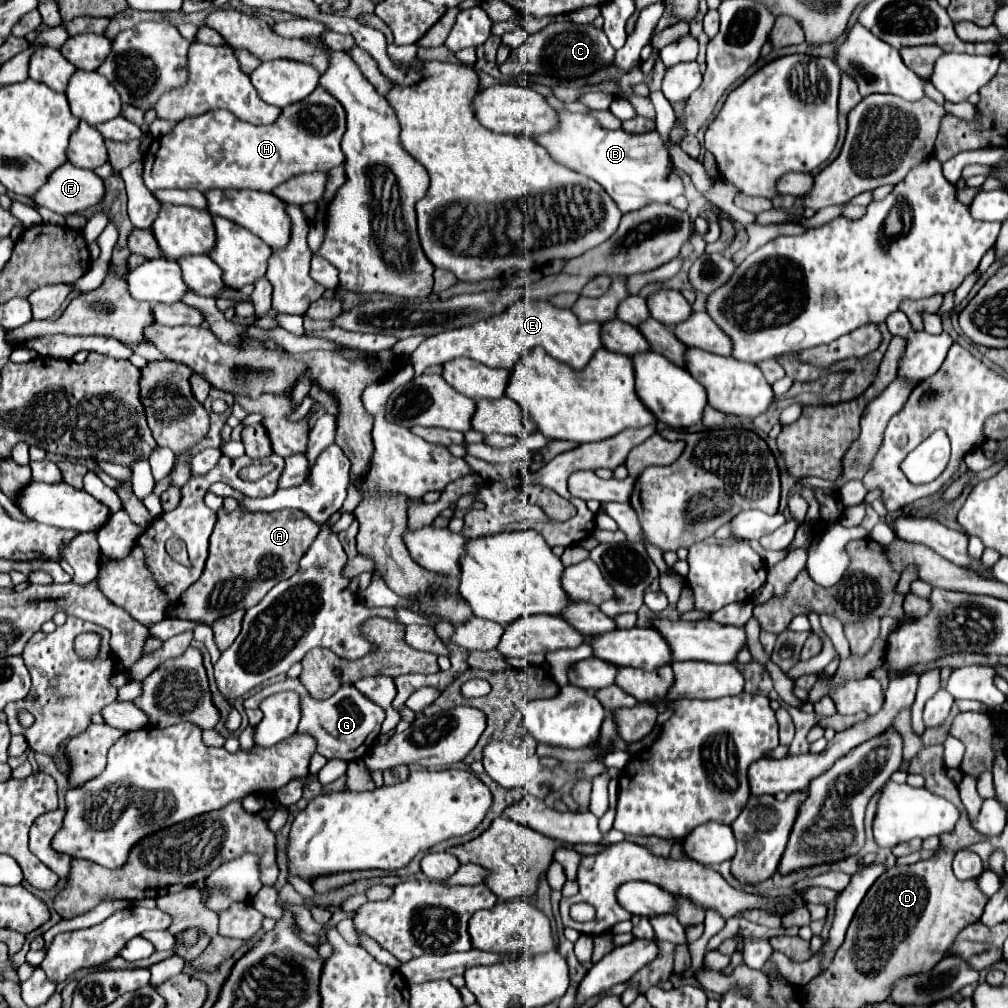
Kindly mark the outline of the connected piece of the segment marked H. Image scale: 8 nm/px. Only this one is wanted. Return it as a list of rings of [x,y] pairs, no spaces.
[[[317,88],[313,96],[307,96],[301,100],[301,104],[291,104],[289,108],[283,108],[281,120],[271,126],[253,126],[245,124],[243,120],[237,120],[231,112],[225,110],[213,110],[205,112],[201,116],[185,118],[173,128],[173,132],[155,138],[149,150],[145,152],[143,160],[143,182],[151,192],[167,190],[167,188],[179,188],[179,190],[201,190],[209,192],[213,188],[219,190],[259,190],[259,192],[273,192],[281,182],[289,180],[295,174],[301,172],[327,172],[335,166],[339,166],[345,160],[345,154],[341,150],[341,138],[347,128],[347,114],[341,102],[335,100],[325,88]]]

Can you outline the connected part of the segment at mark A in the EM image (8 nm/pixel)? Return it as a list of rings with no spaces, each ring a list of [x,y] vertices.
[[[237,504],[233,512],[217,510],[217,522],[209,539],[209,558],[201,578],[179,600],[177,618],[213,622],[237,608],[255,606],[277,582],[291,578],[301,556],[317,538],[319,524],[305,512],[283,508],[275,512],[247,512]]]

